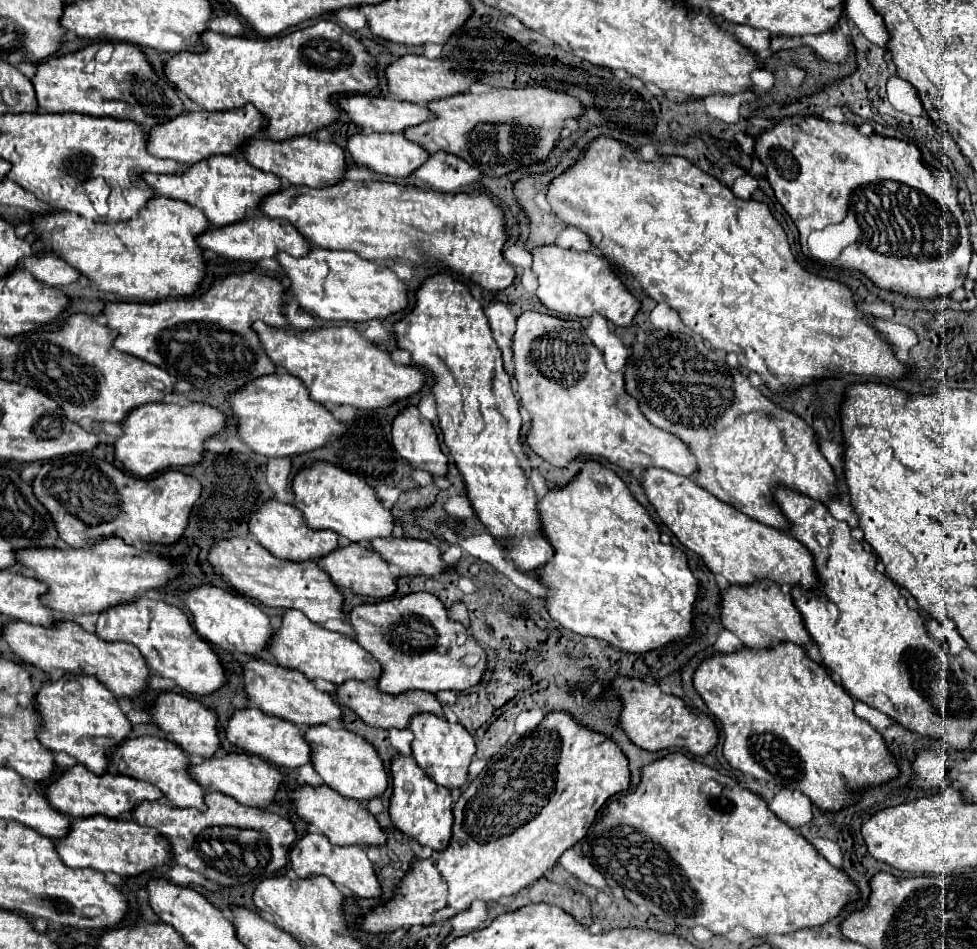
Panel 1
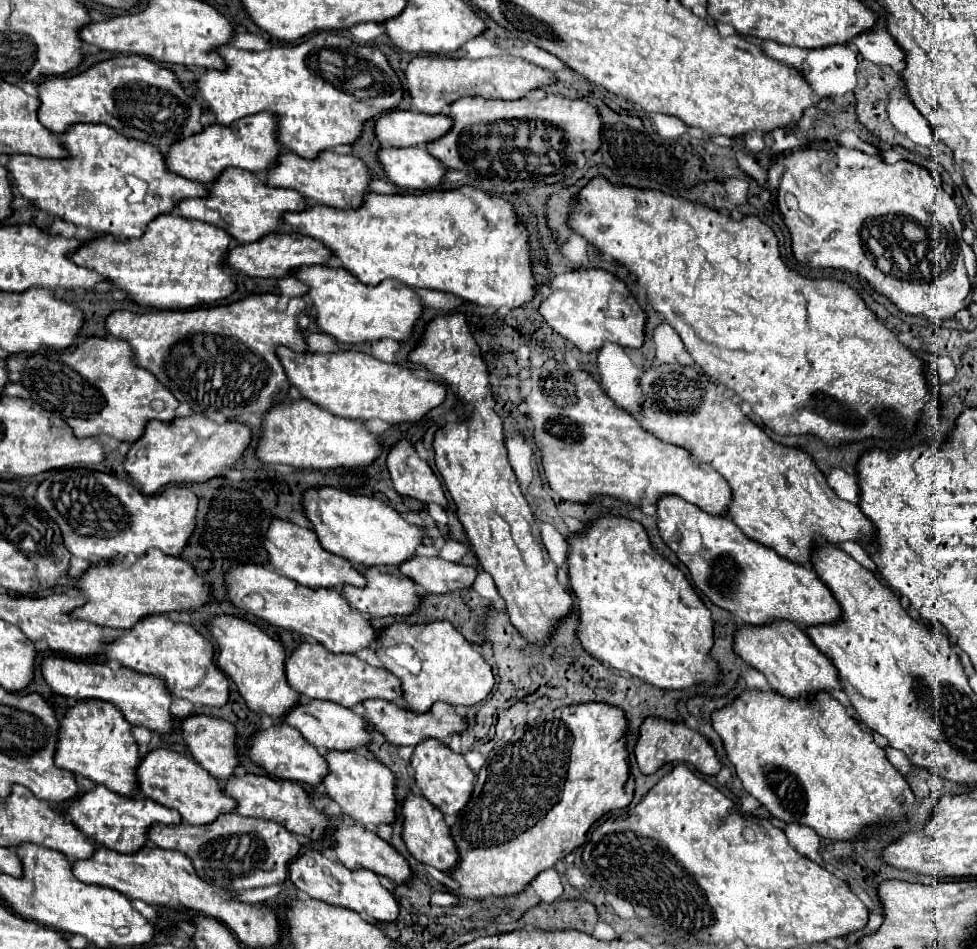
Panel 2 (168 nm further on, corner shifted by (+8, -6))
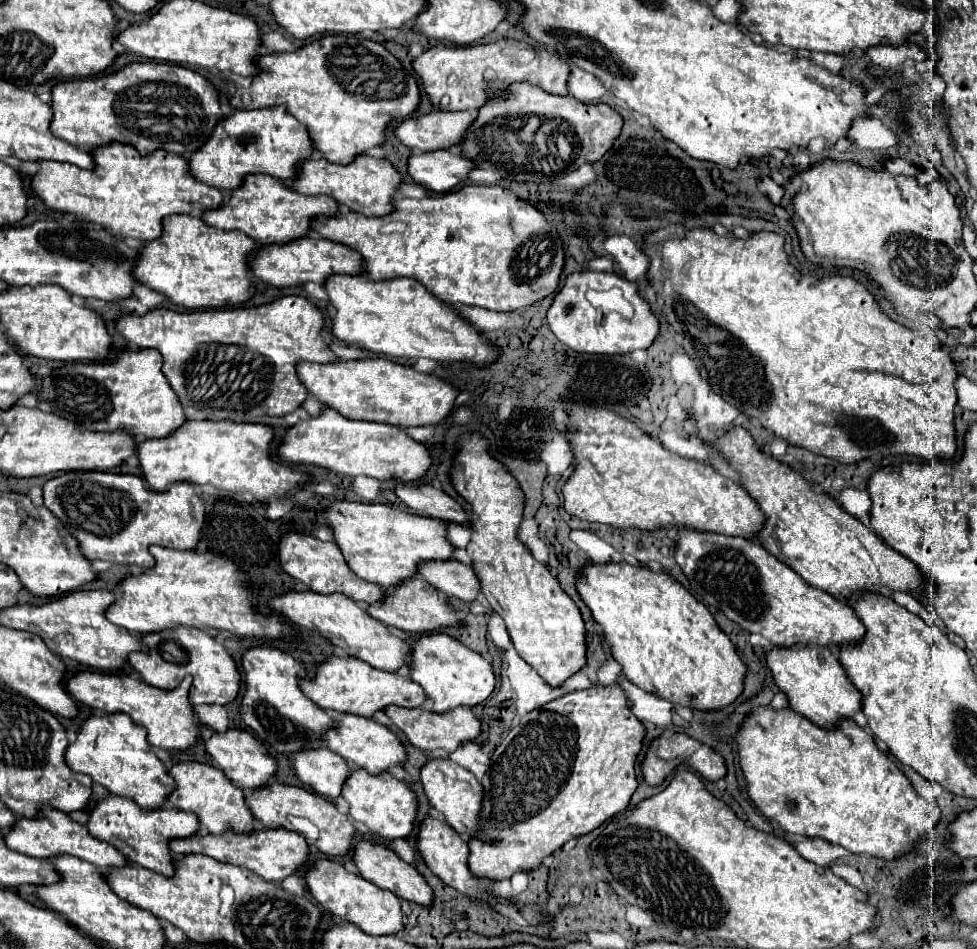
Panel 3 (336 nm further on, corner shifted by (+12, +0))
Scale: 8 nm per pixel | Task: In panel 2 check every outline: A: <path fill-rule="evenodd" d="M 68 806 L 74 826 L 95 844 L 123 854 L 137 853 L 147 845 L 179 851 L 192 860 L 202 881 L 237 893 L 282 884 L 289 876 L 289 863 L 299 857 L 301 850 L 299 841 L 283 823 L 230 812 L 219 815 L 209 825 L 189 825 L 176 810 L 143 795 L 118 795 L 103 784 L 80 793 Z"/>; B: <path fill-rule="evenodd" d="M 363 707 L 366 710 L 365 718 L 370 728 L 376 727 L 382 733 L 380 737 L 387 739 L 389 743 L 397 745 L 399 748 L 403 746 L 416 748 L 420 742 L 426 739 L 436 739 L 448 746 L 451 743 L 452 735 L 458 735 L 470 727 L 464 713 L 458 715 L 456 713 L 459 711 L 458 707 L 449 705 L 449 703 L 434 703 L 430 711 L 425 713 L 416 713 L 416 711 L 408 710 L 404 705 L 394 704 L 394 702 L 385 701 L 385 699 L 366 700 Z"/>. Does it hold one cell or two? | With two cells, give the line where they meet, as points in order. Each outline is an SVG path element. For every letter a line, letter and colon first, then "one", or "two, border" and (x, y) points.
A: two, border (182, 822), (171, 825), (154, 824), (147, 832), (149, 844)
B: one

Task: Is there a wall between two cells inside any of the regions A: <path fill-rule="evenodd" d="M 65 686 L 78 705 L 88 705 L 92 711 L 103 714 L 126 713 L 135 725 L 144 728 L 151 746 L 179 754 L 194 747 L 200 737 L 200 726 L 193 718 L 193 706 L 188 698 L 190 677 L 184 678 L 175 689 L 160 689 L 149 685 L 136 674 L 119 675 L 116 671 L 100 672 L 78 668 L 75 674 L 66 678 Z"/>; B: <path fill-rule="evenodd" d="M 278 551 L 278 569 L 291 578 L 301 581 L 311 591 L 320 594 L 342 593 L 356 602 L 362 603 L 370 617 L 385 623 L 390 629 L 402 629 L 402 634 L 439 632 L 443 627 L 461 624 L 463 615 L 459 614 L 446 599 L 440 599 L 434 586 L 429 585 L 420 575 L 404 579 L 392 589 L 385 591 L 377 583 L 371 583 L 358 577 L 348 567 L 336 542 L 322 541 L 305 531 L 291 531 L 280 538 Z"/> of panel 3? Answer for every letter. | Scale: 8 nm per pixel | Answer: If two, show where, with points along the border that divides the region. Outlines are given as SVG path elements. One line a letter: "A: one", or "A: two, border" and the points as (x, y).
A: one
B: two, border (386, 591), (377, 602), (365, 602), (362, 604)

